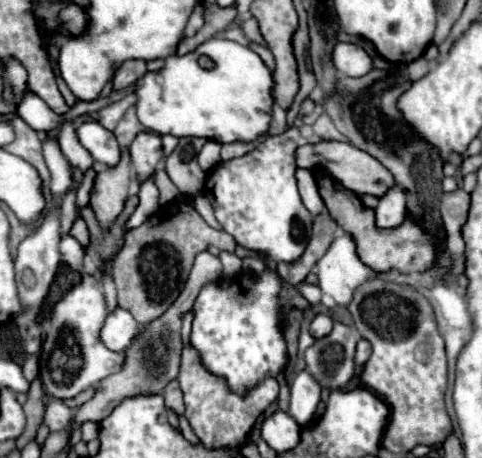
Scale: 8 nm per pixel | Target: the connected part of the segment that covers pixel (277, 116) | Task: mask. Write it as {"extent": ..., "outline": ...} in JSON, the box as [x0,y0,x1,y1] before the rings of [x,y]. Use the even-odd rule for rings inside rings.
{"extent":[268,105,288,135],"outline":[[[274,105],[274,115],[272,115],[272,123],[270,123],[268,135],[280,135],[286,129],[288,129],[288,125],[286,125],[286,113],[282,111],[282,107]]]}

